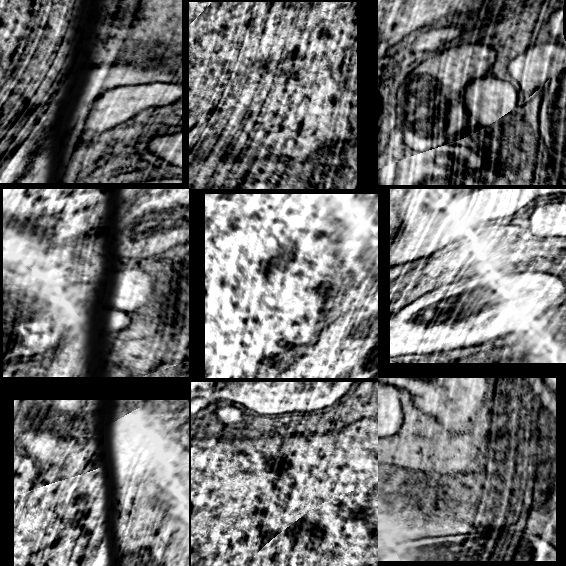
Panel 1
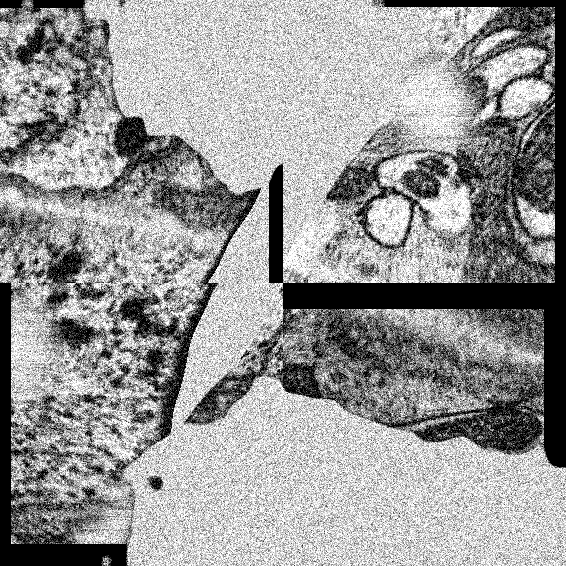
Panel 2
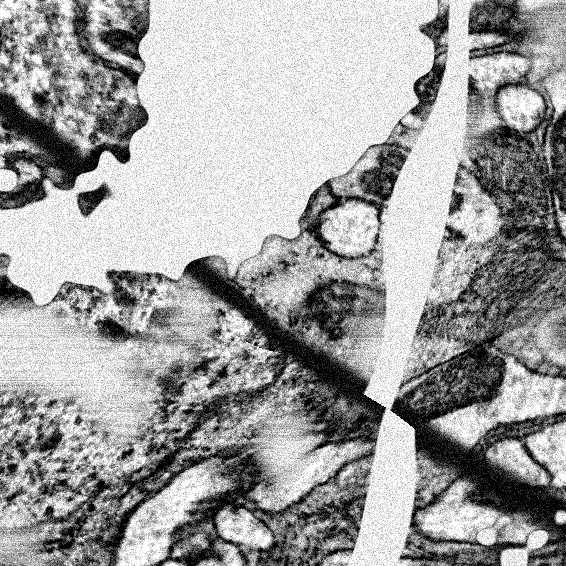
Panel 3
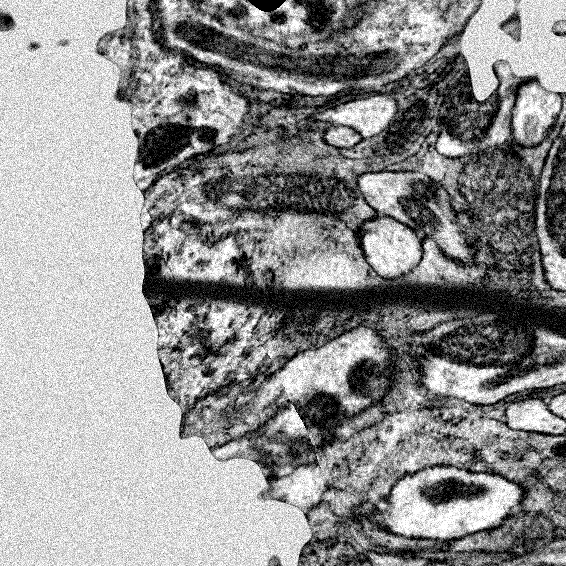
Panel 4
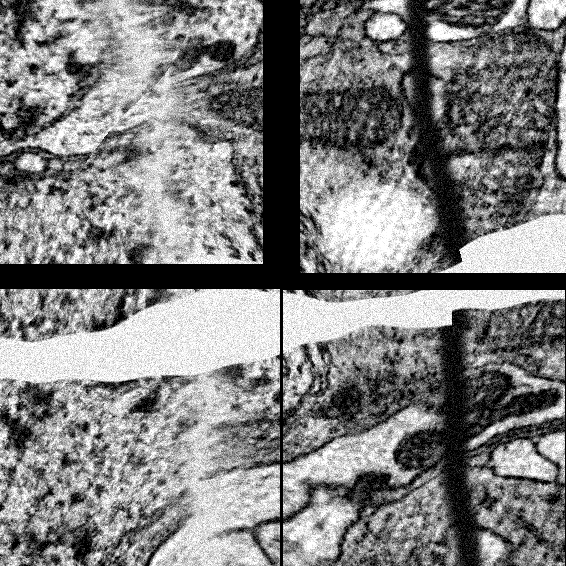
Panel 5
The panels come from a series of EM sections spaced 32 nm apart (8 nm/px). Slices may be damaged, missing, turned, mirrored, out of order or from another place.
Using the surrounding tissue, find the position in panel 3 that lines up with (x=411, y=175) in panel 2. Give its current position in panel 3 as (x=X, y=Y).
(x=373, y=175)

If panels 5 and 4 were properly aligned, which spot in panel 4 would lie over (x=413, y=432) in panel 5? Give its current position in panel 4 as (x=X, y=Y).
(x=366, y=351)

